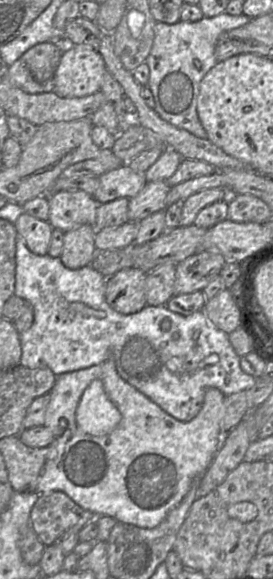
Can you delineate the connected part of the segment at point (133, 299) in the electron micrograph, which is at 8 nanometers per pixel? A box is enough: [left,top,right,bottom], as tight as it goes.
[106,268,146,314]

